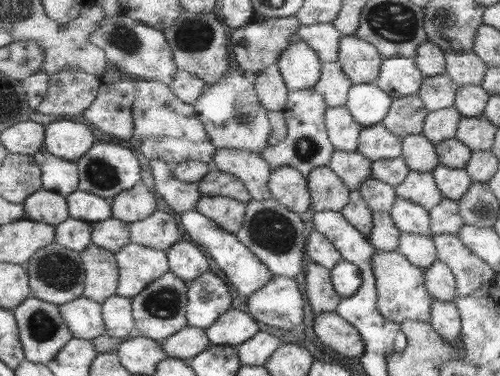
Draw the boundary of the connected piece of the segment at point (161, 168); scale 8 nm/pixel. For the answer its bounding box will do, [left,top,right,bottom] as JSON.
[150,158,202,215]

